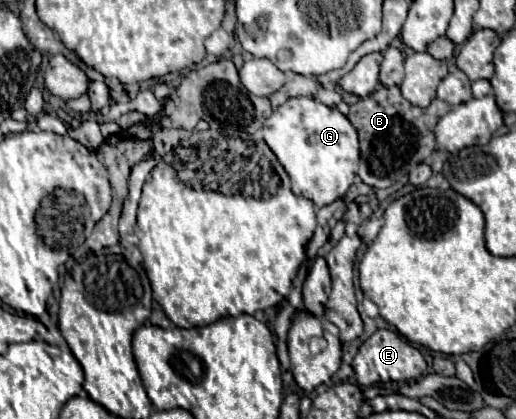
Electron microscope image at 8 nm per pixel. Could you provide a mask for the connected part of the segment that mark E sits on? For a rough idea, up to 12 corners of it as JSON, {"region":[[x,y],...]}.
{"region":[[378,329],[352,362],[357,384],[414,381],[422,353]]}

